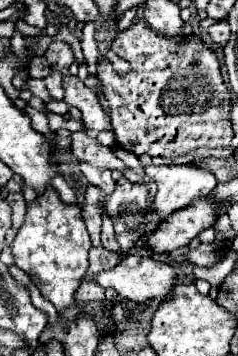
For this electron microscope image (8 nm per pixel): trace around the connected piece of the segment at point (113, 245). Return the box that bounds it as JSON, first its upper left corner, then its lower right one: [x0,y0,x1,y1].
[102,213,126,257]

